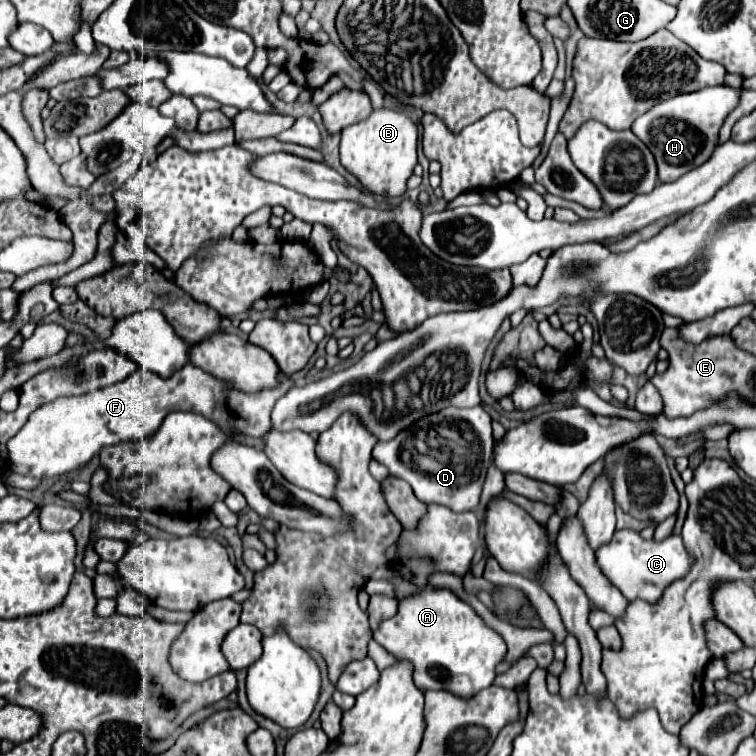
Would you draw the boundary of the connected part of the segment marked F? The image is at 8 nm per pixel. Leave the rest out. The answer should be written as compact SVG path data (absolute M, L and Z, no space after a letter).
M192 363L178 369L168 379L162 379L152 371L138 367L122 383L78 397L62 397L32 411L24 427L8 441L10 469L14 473L30 475L36 479L58 477L70 469L88 463L106 445L138 441L146 435L152 435L160 427L164 417L176 409L204 415L206 419L216 423L228 437L262 437L272 427L270 413L274 403L292 385L292 377L282 373L274 389L246 393L232 387L228 381L210 375L200 367L194 367Z

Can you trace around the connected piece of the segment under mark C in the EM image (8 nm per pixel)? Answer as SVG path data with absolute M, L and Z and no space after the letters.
M622 529L616 531L612 541L606 545L600 545L596 551L596 563L600 571L612 581L614 587L622 591L622 595L632 601L632 599L642 599L648 603L654 603L662 597L664 589L686 575L686 571L692 565L692 557L686 553L686 547L680 539L680 535L670 535L662 543L656 543L654 539L646 541L640 537L640 533L632 529Z

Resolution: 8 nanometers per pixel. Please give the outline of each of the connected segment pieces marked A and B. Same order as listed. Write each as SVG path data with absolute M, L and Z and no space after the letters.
M424 589L420 593L414 593L414 595L400 599L398 601L398 613L380 625L380 629L374 633L374 641L378 645L382 645L396 659L404 659L404 661L414 665L412 677L414 677L414 683L422 691L446 689L446 691L456 693L456 695L462 695L462 675L468 677L468 681L470 681L470 693L466 693L466 695L472 695L472 693L478 693L480 689L490 687L494 677L496 677L494 667L506 655L504 639L494 629L490 629L474 613L474 609L470 605L460 601L448 589Z
M378 109L360 123L354 123L342 131L340 139L340 163L352 173L364 189L380 197L400 197L406 193L406 181L412 175L418 149L418 127L406 113L394 109Z

